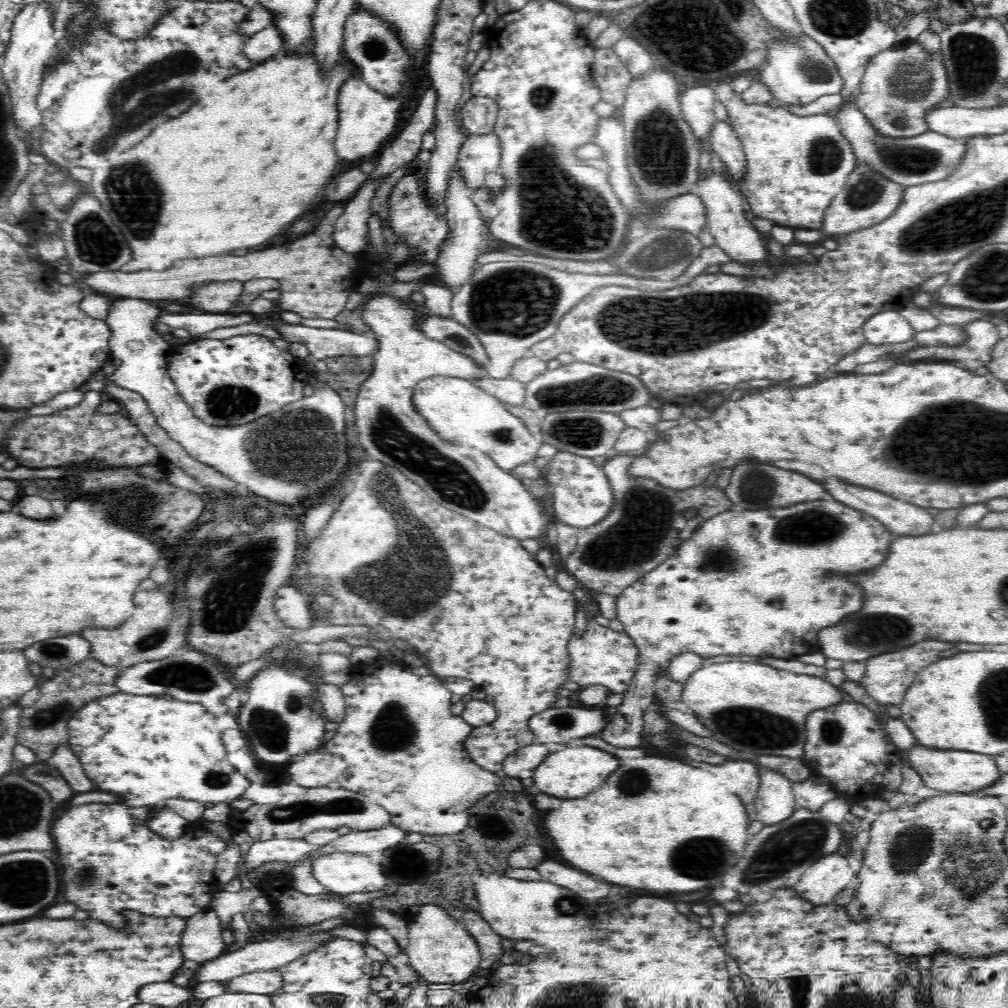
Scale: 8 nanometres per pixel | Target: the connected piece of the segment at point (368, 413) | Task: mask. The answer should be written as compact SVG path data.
M386 293L370 298L366 305L362 305L361 319L371 330L378 343L374 357L374 371L362 386L359 386L358 396L352 413L356 419L358 431L358 444L366 450L368 456L385 465L398 469L406 478L420 485L428 497L436 503L470 518L481 525L491 528L508 537L524 540L526 538L538 539L548 528L544 520L544 512L540 514L540 506L532 498L532 494L524 488L524 484L516 478L514 472L504 472L493 460L480 449L469 445L452 444L442 440L427 420L415 409L413 394L415 386L426 378L432 376L448 376L464 378L468 381L482 380L488 376L487 369L474 362L440 341L426 337L420 331L421 316L412 307L406 307L405 300Z

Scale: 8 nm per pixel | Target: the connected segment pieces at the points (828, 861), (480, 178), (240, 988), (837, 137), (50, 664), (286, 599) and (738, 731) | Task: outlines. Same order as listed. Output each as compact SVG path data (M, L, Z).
M839 851L814 862L794 886L796 894L816 905L834 903L837 893L853 885L855 872L850 868L847 857Z
M493 132L488 134L467 134L466 142L462 144L457 158L457 167L461 172L461 177L465 180L467 188L473 192L478 188L485 187L484 178L490 172L498 172L501 161L500 139Z
M278 969L256 971L228 981L228 990L262 995L271 995L282 988L283 976Z
M734 79L722 80L718 86L715 87L716 100L722 102L724 107L726 107L728 113L728 121L733 125L733 129L736 131L738 138L741 140L742 148L744 149L746 155L746 170L744 174L735 182L736 189L742 193L742 196L748 201L749 212L760 218L765 218L766 220L773 220L776 225L788 226L792 228L821 228L823 225L824 213L828 206L831 205L832 199L838 194L845 186L846 181L852 171L857 166L857 158L855 157L853 146L850 141L846 140L846 137L842 134L840 127L837 126L837 122L834 117L823 114L812 114L810 116L797 116L788 110L786 106L770 107L768 103L756 104L754 102L744 102L742 99L742 94L736 93L732 84Z
M78 634L36 642L22 650L29 662L55 672L83 661L91 653L91 644Z
M294 583L279 588L274 598L278 616L288 625L298 630L306 630L314 625L310 596L302 593Z
M742 658L739 661L705 664L693 672L683 683L682 702L689 706L701 724L704 724L712 738L730 746L732 750L746 750L758 756L786 756L802 759L806 740L806 716L812 711L825 709L842 702L841 687L834 686L825 678L807 674L788 674L766 664L748 664L754 660Z

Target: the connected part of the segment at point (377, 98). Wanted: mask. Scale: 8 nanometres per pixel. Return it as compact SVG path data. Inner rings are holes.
M360 76L347 78L340 87L337 107L339 123L335 138L336 155L340 160L358 160L378 152L380 146L395 134L398 110L406 96L386 96L366 84Z

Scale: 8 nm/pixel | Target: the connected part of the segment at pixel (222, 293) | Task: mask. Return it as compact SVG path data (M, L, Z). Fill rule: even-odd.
M210 282L194 290L190 306L204 308L208 312L226 313L232 308L234 300L242 294L244 282Z

